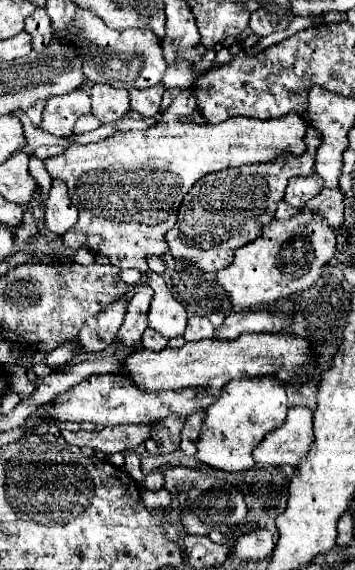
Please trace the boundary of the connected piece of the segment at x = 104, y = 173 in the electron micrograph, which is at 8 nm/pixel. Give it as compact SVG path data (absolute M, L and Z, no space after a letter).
M288 114L272 120L232 116L216 126L170 122L170 124L156 124L148 130L116 132L110 138L96 144L86 144L86 146L72 144L60 156L52 156L44 160L50 178L62 180L68 186L72 204L80 212L76 226L72 226L72 230L64 234L64 244L72 250L76 250L78 246L86 246L92 252L106 254L110 262L120 268L136 268L140 272L146 272L148 270L146 256L150 254L162 256L166 252L164 234L176 222L180 202L198 178L232 166L274 160L280 152L302 154L304 130L306 130L306 120L300 118L298 114Z

